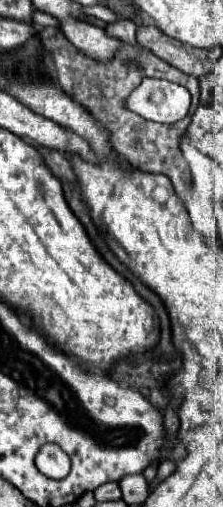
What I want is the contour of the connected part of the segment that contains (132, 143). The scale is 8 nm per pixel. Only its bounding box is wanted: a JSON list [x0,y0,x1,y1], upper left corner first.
[39,27,199,193]

